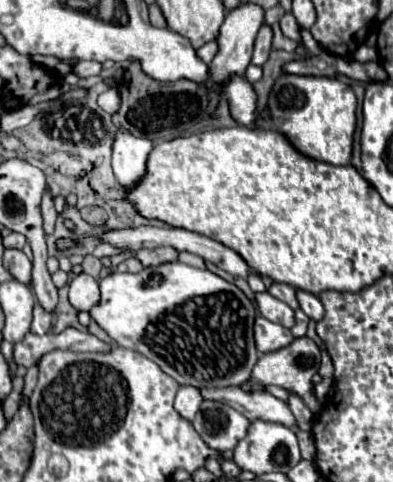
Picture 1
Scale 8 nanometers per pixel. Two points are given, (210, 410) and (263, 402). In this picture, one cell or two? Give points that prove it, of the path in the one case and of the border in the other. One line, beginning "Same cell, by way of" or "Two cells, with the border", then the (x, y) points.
Two cells, with the border (204, 399), (228, 404), (231, 408), (235, 408), (237, 412), (243, 414), (250, 422)

